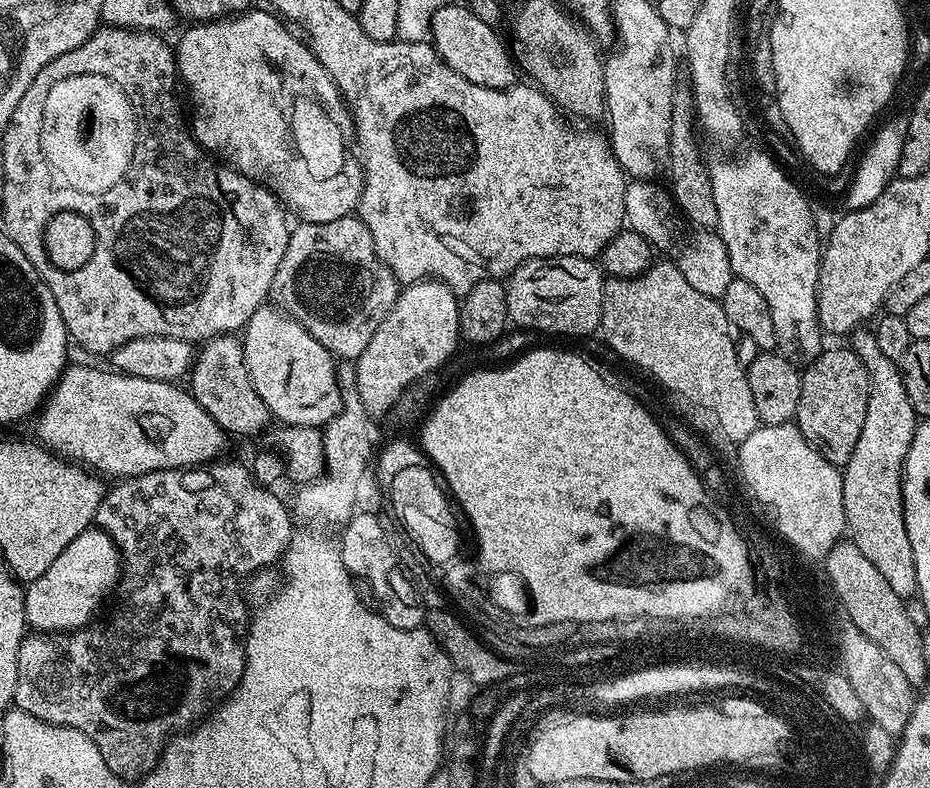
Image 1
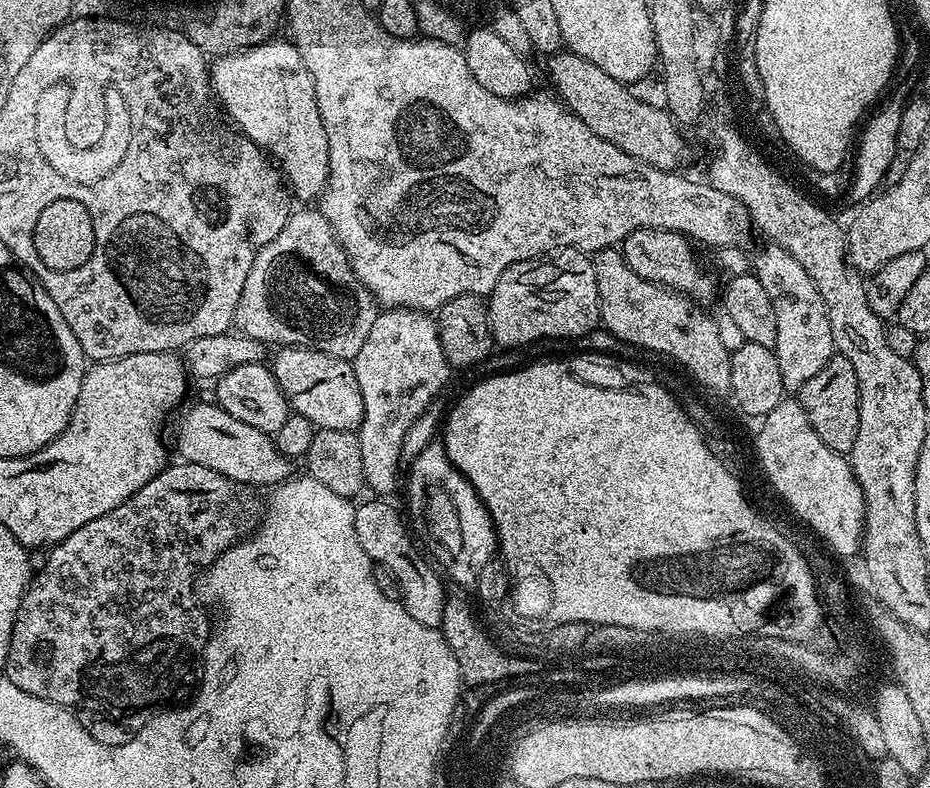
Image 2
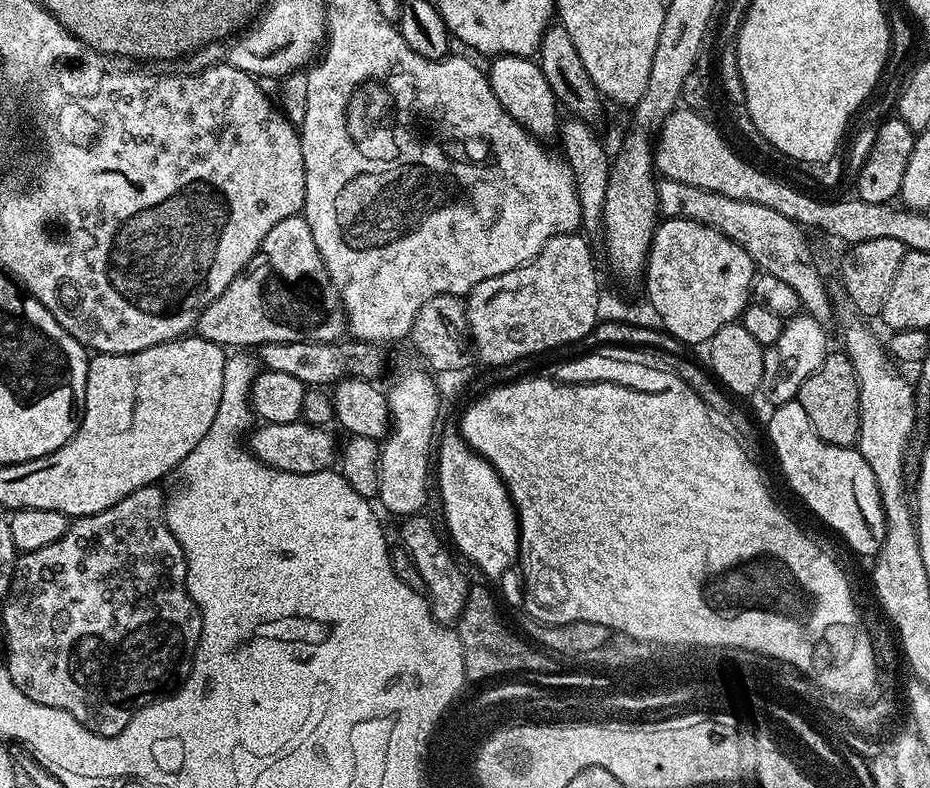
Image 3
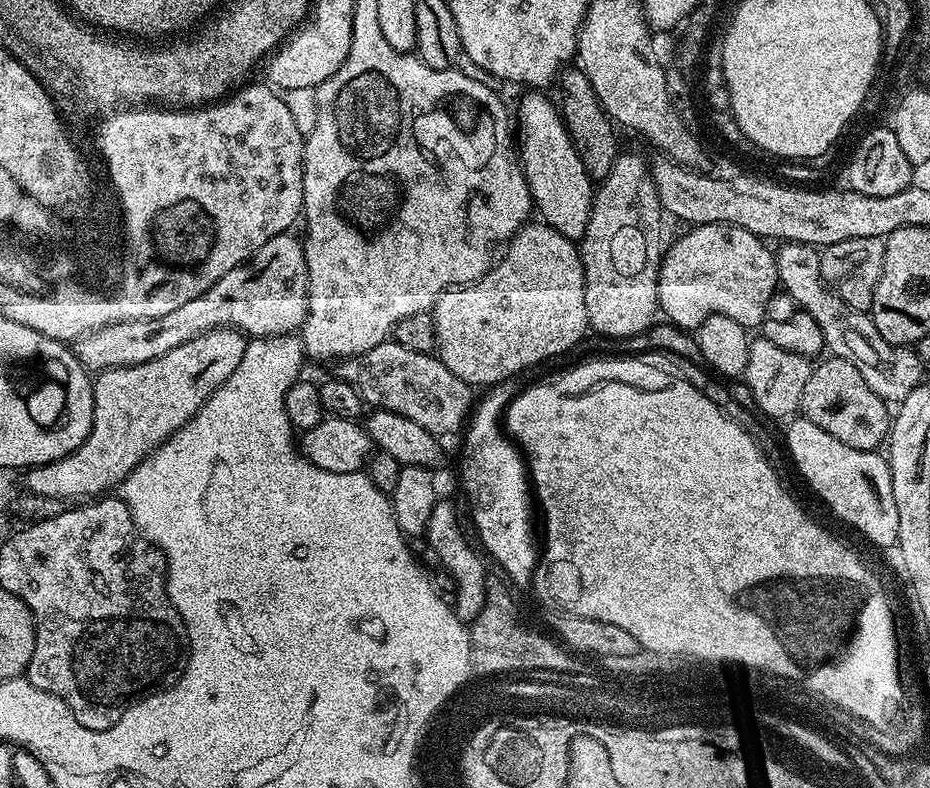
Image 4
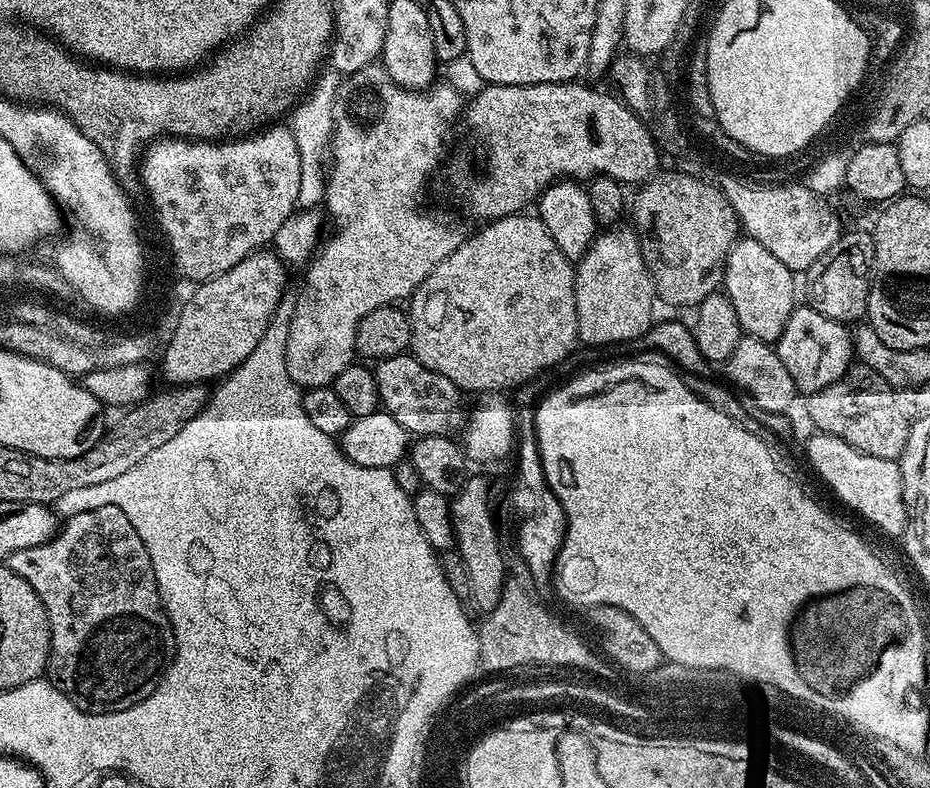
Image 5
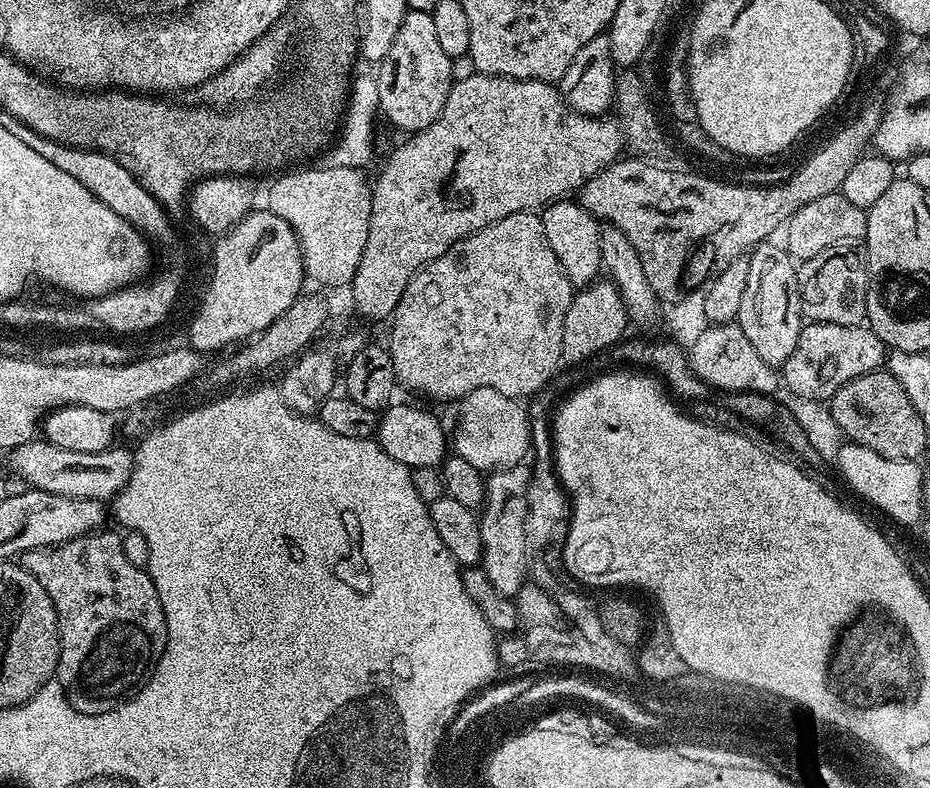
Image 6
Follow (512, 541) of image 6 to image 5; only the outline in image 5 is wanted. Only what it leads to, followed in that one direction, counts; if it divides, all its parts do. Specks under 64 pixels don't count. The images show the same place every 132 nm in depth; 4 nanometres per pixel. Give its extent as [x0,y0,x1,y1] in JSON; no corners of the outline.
[451,475,505,614]

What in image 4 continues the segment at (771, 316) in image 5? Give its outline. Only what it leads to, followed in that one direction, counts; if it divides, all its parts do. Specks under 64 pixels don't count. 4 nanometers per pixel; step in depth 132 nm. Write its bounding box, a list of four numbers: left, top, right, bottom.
[658,224,778,330]

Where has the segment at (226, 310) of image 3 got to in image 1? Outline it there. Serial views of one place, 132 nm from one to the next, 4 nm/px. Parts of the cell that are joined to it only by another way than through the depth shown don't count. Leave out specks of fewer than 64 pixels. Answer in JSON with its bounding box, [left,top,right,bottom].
[270,215,398,362]

